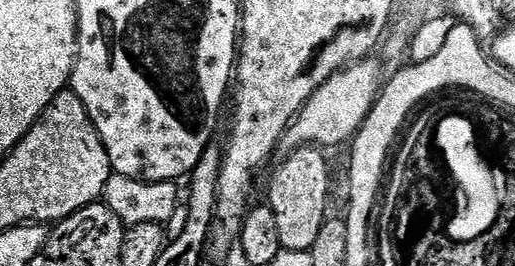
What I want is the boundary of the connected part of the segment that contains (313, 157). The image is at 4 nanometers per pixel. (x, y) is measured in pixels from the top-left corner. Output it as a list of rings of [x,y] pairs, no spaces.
[[[301,144],[294,154],[289,154],[277,166],[273,179],[269,182],[269,198],[267,204],[271,212],[275,212],[275,221],[279,228],[279,240],[282,250],[310,250],[319,236],[319,228],[323,228],[329,202],[329,166],[320,149],[312,144]]]

